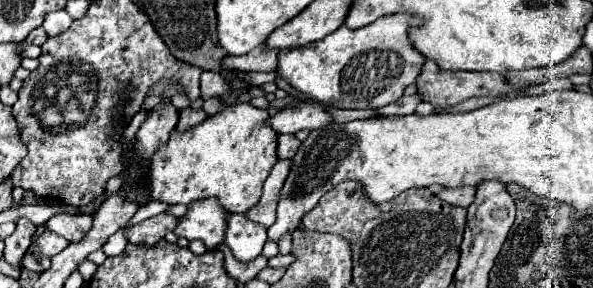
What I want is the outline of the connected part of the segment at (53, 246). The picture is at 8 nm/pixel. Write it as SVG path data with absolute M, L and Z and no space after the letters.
M48 229L38 237L38 243L34 247L34 253L42 253L46 257L54 257L56 253L60 253L64 247L68 245L66 239L62 239L60 235L56 233L50 233Z

